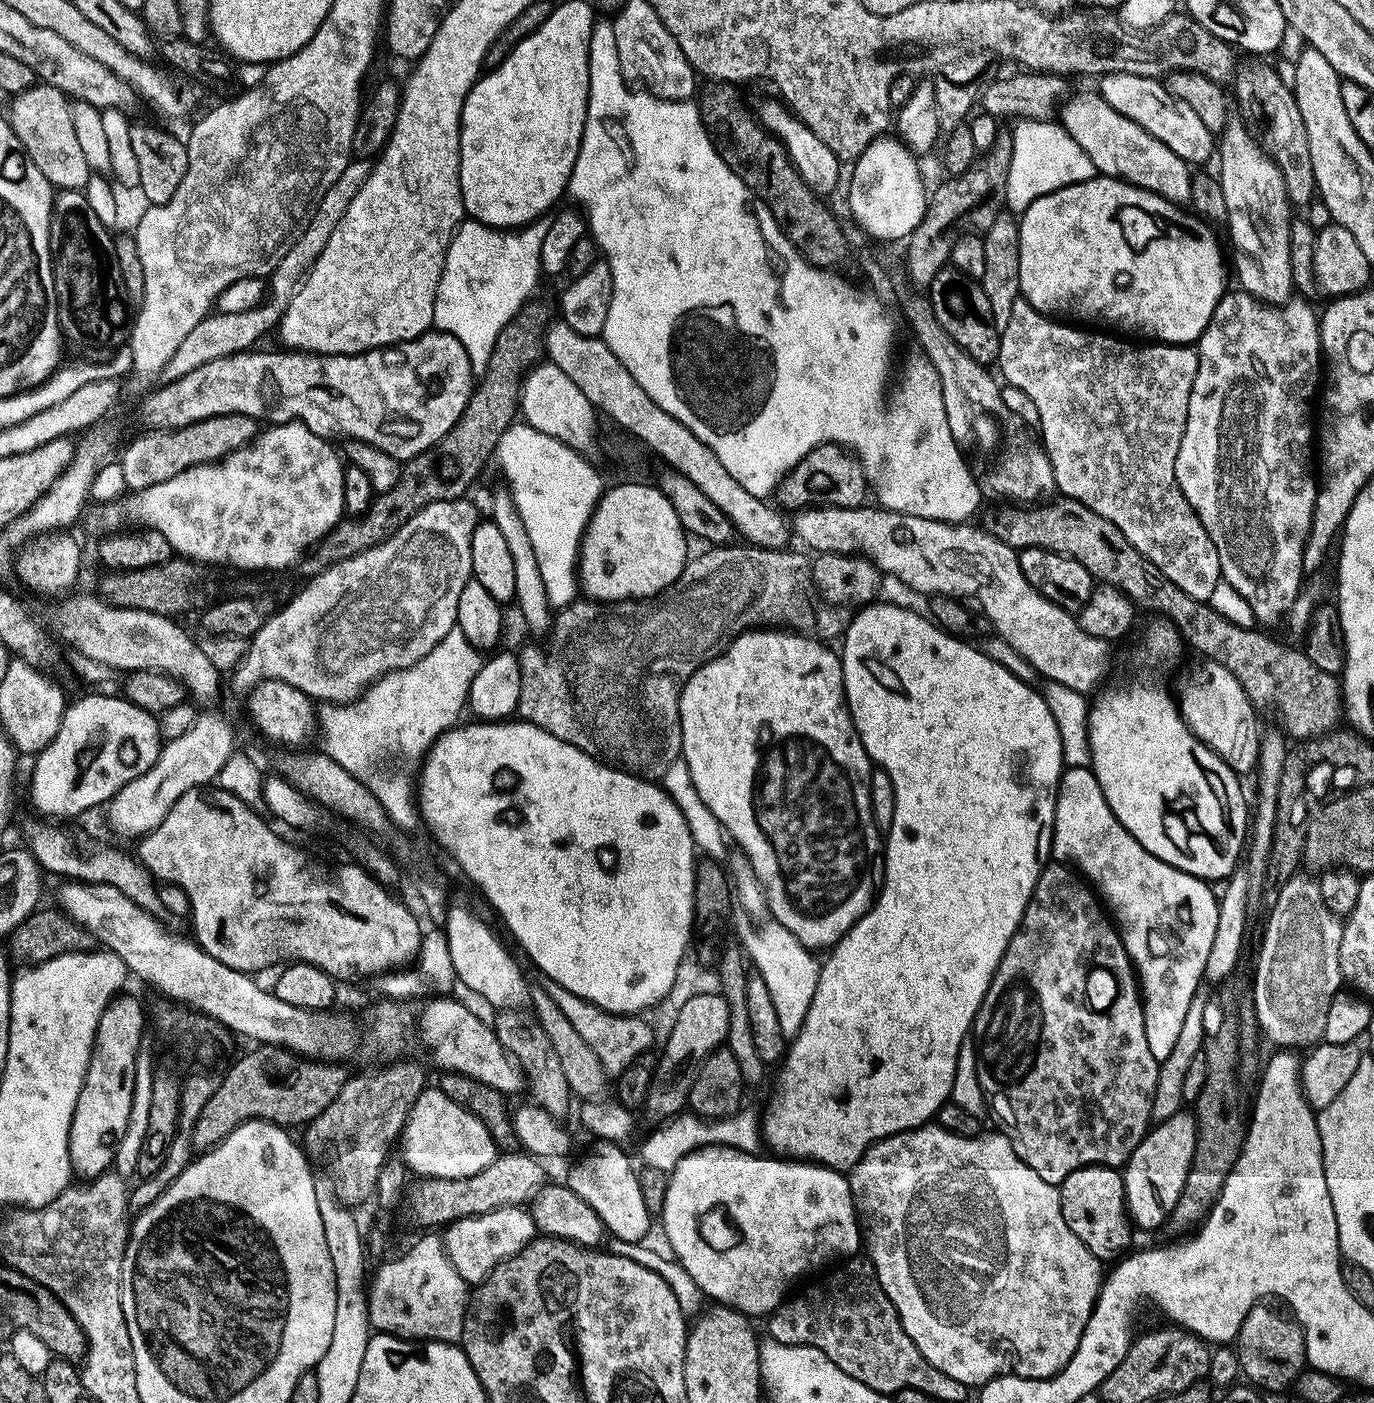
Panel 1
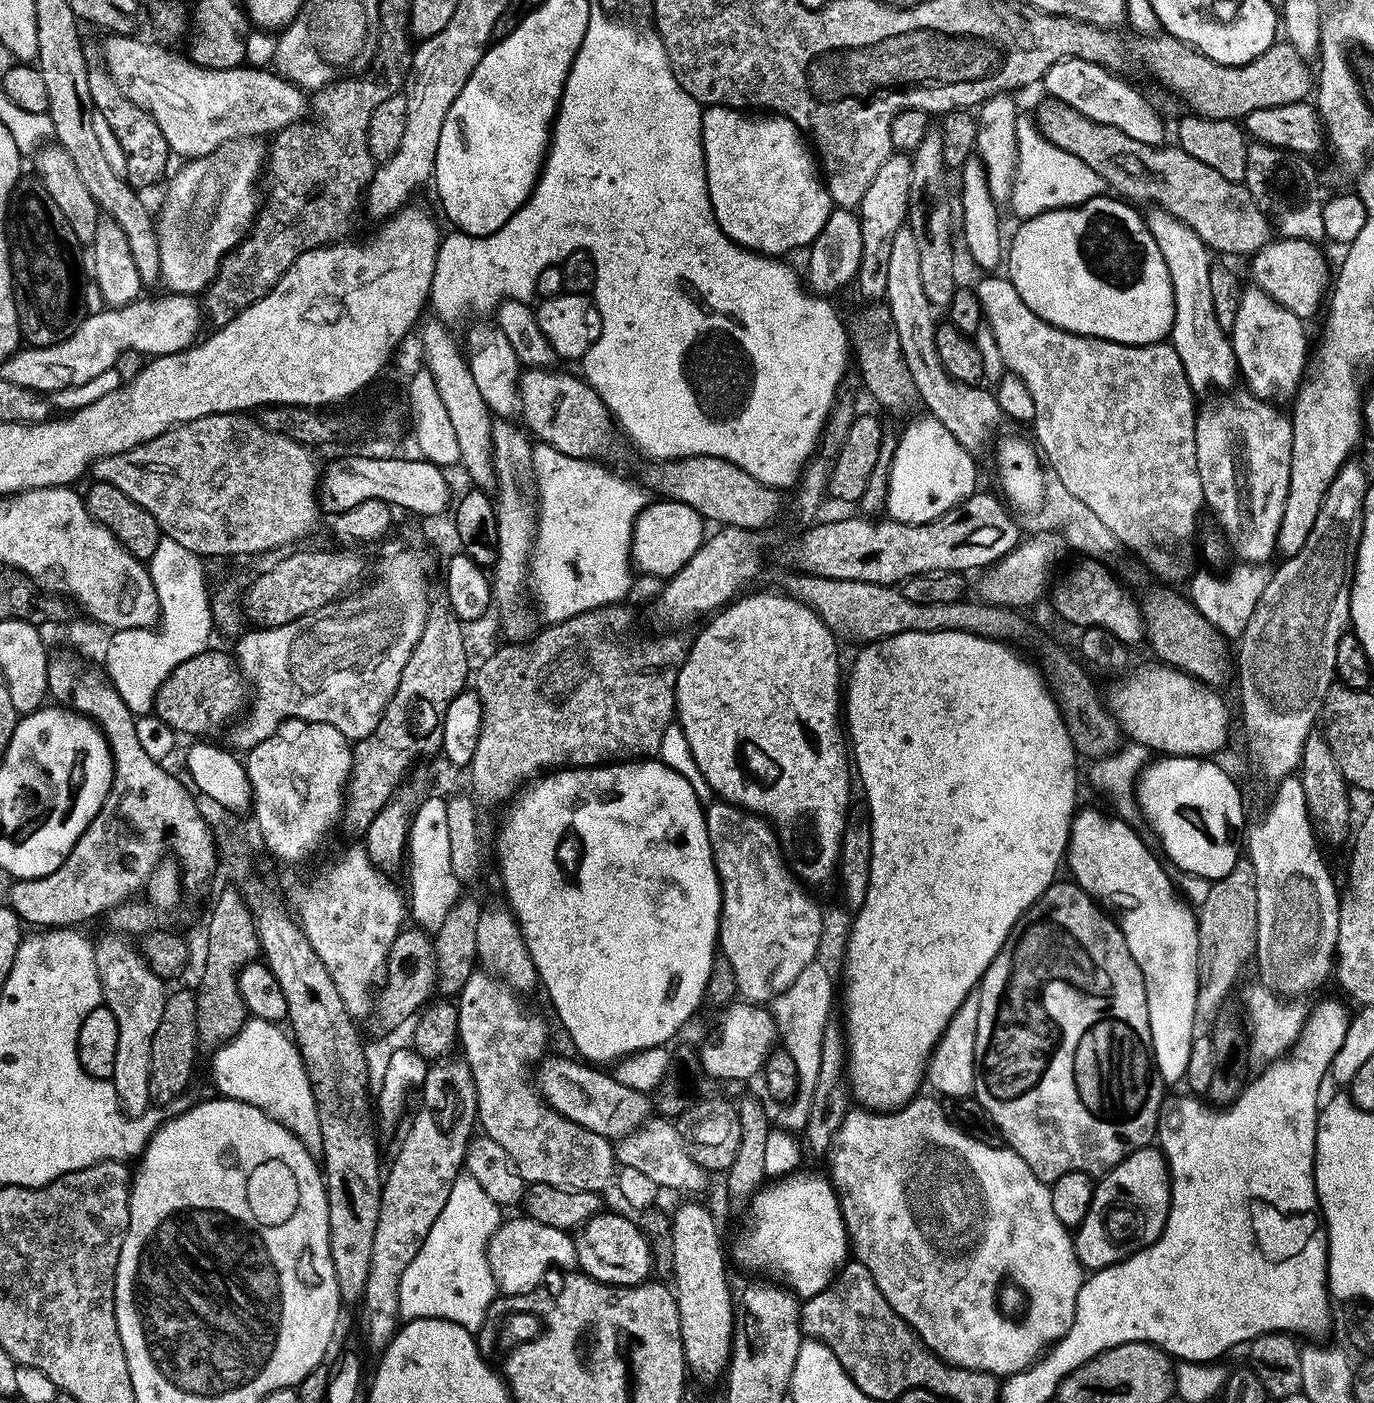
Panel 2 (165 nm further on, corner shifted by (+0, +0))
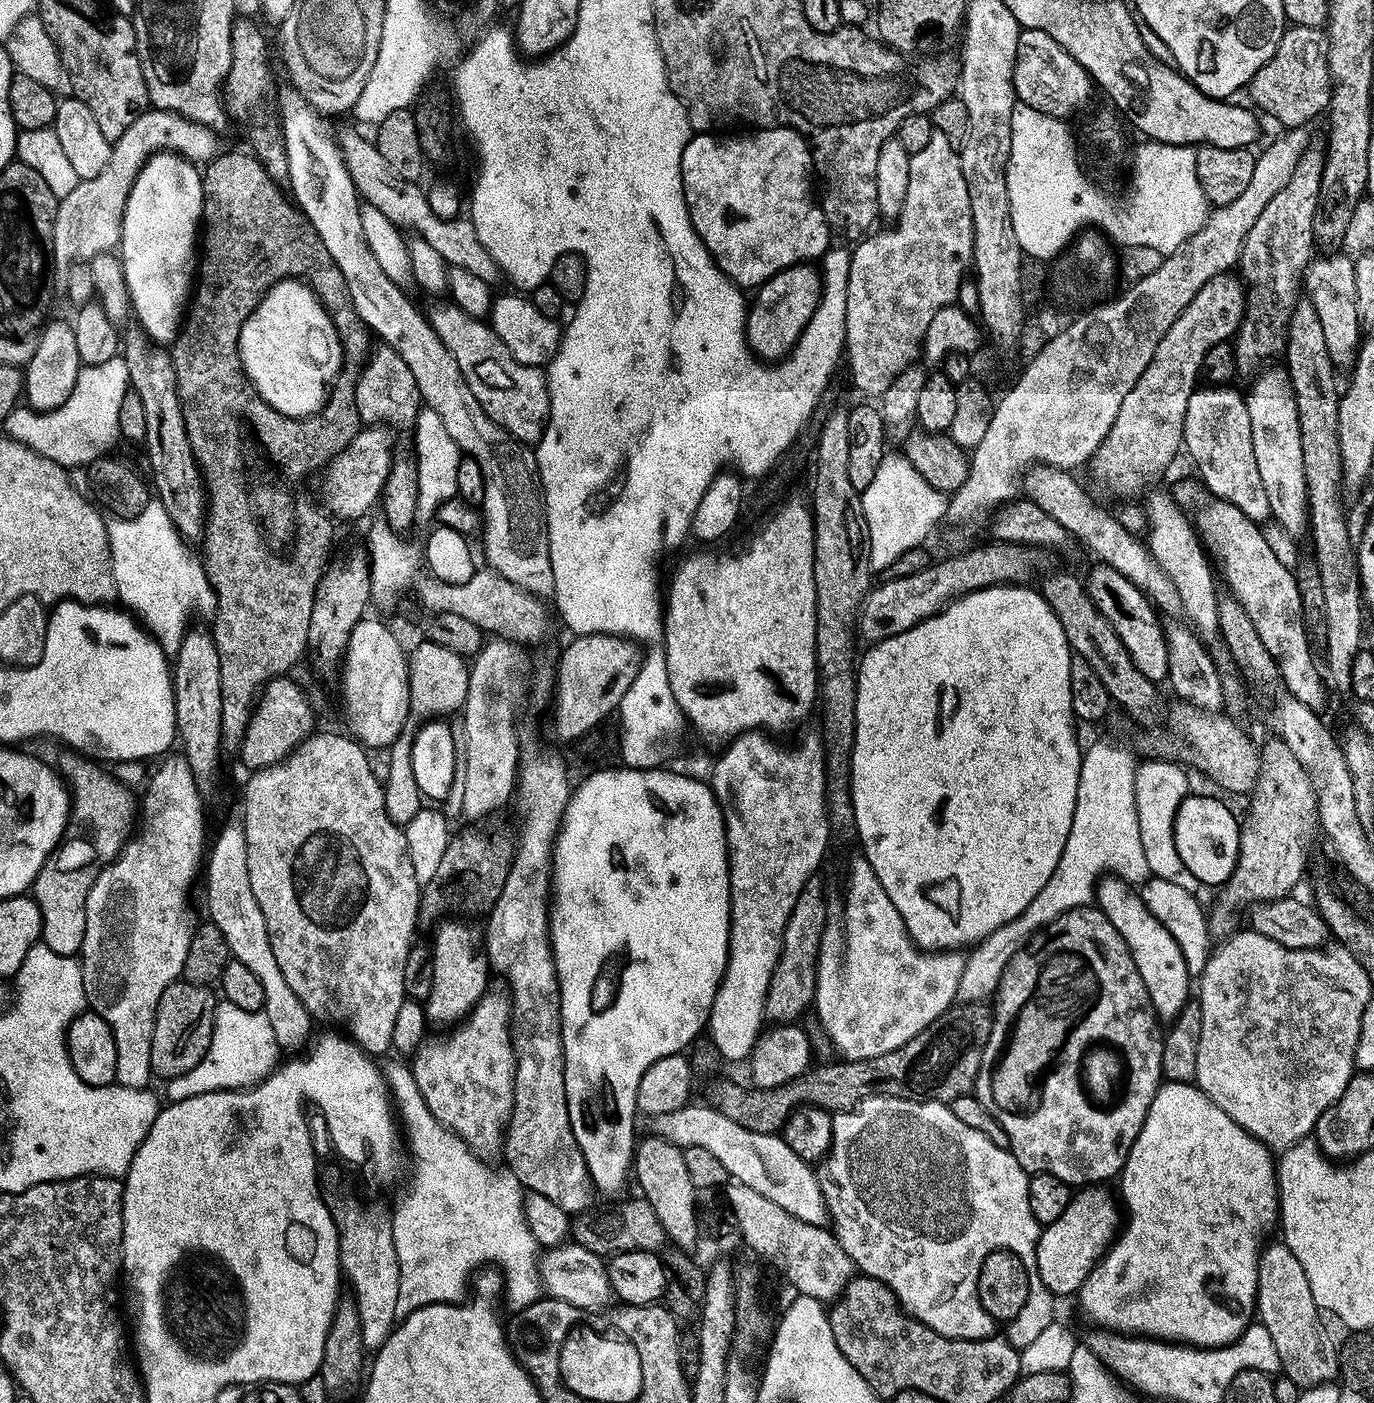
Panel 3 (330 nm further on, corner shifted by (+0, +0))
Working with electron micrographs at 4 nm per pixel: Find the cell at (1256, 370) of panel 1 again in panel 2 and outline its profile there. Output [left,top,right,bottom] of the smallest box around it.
[1196,390,1292,564]

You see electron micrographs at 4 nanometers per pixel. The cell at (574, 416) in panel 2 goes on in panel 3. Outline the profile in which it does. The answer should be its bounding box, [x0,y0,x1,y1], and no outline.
[430,306,548,446]

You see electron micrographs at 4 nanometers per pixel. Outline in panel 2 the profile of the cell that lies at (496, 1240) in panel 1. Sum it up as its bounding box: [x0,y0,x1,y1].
[488,1218,576,1297]

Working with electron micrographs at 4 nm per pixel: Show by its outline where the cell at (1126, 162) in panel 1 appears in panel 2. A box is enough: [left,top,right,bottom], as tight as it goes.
[1146,206,1238,394]

